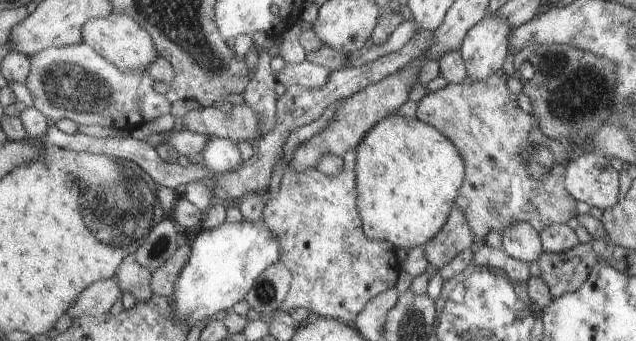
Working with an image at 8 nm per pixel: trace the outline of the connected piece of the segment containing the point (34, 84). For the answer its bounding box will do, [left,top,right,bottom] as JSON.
[24,42,172,131]

